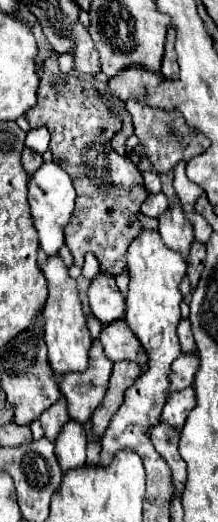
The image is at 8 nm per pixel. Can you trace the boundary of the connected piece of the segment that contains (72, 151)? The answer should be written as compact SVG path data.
M54 52L44 62L38 102L24 116L32 128L46 126L50 130L50 152L54 154L54 162L68 172L74 182L78 198L72 220L66 228L66 246L70 248L74 262L82 266L84 256L94 252L102 270L122 274L128 272L126 250L142 232L142 222L138 218L140 206L150 194L144 188L136 164L130 158L116 154L110 146L112 136L122 128L120 118L100 100L98 90L90 80L60 72L56 58L58 54Z

